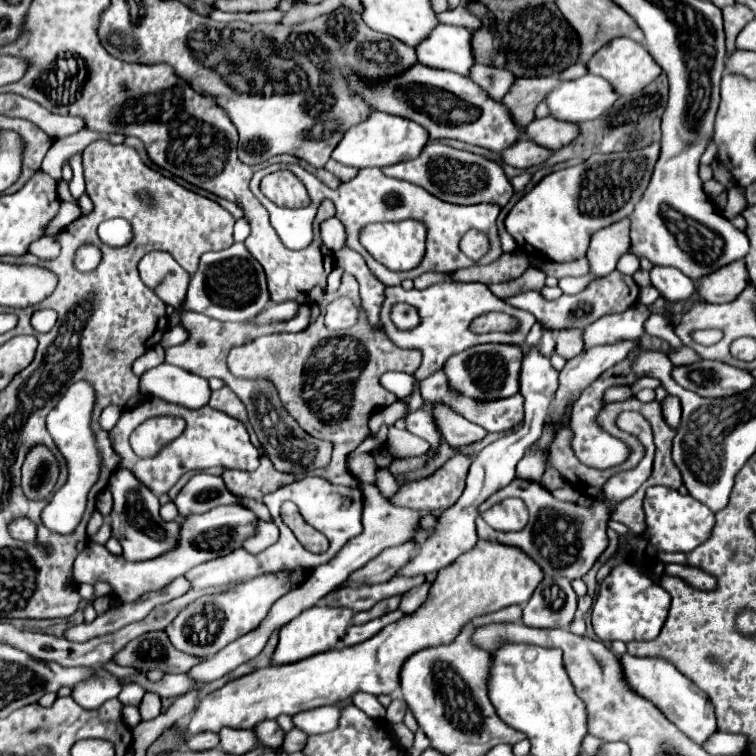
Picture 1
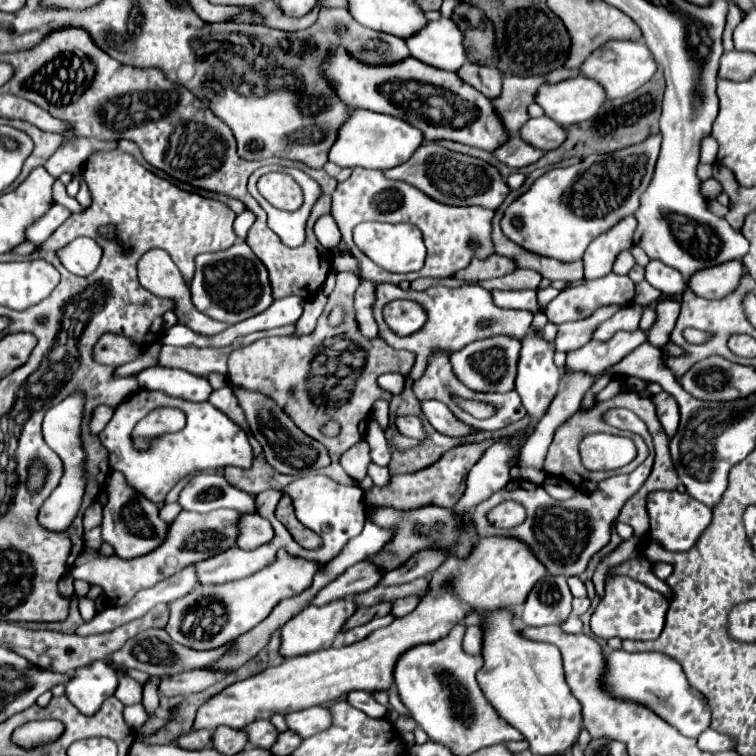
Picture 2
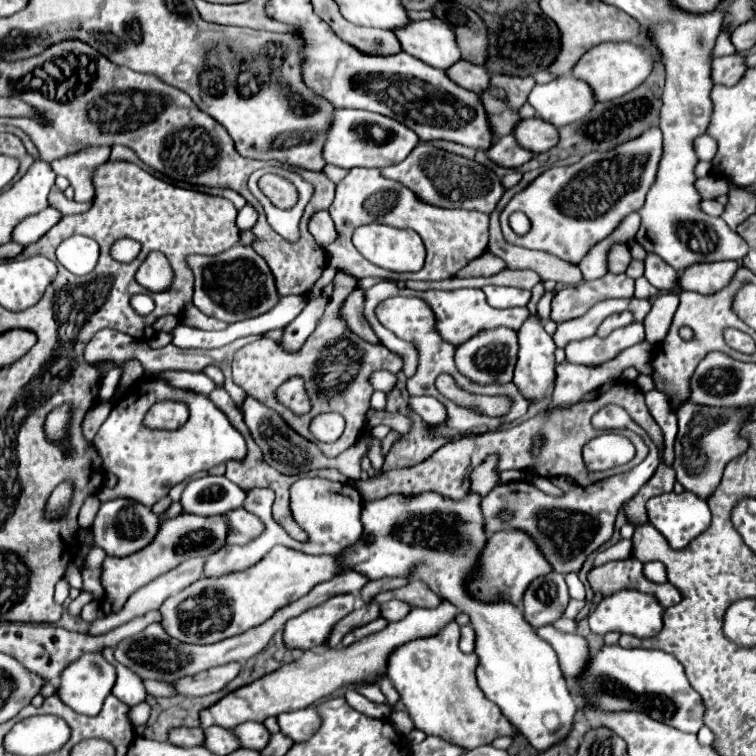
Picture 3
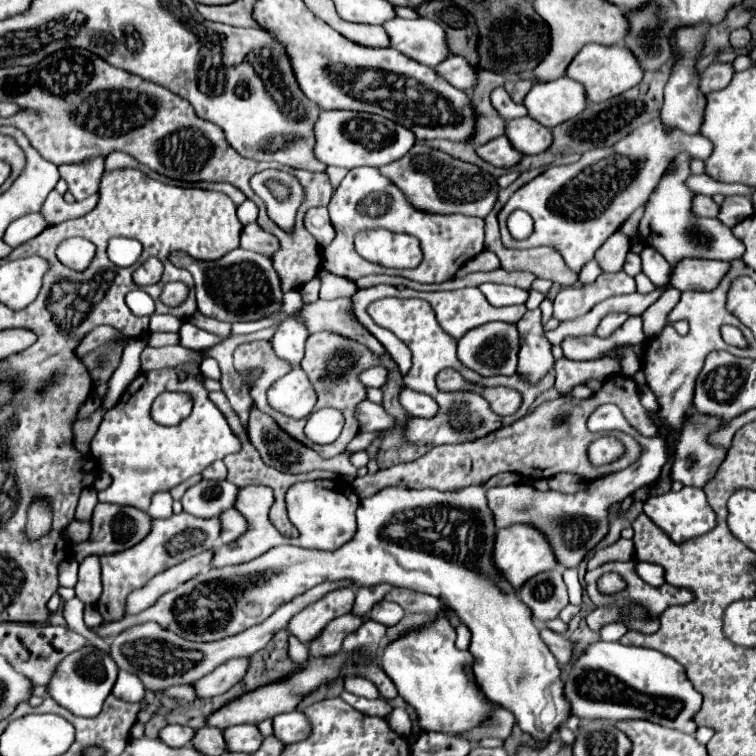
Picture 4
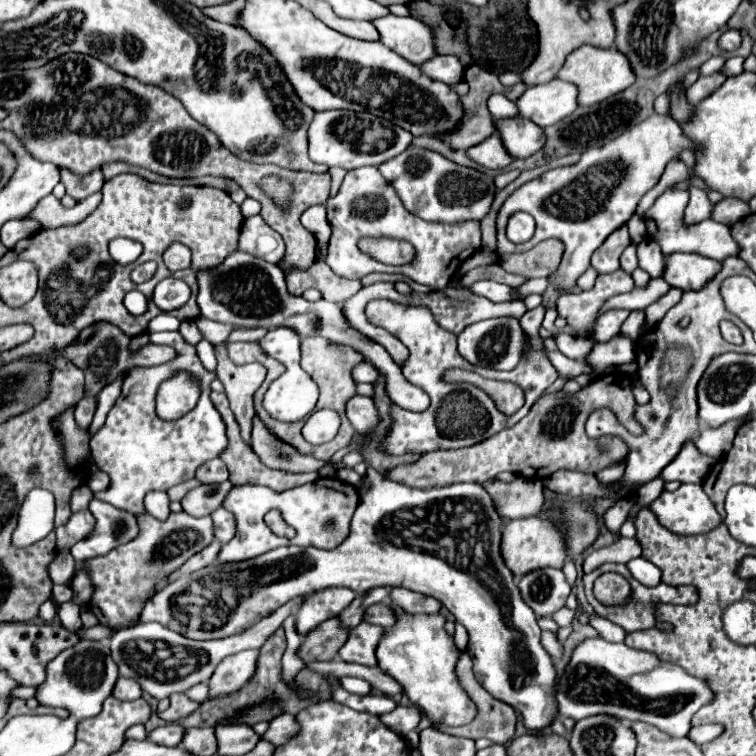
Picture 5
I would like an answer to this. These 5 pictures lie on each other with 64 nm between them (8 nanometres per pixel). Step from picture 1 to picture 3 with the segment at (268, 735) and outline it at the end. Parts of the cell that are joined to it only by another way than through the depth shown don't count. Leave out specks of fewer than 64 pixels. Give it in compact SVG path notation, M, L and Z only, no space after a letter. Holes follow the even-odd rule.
M260 722L238 724L232 732L238 738L240 746L242 748L250 748L250 750L262 750L264 744L268 744L268 736L270 736Z

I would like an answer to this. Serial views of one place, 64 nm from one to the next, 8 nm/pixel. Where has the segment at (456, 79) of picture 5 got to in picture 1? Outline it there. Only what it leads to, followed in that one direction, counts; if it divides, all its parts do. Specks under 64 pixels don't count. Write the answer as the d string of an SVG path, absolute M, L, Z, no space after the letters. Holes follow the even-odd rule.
M474 64L470 70L472 72L468 74L468 78L474 80L492 100L500 100L508 92L510 84L514 82L512 72L508 72L504 68Z

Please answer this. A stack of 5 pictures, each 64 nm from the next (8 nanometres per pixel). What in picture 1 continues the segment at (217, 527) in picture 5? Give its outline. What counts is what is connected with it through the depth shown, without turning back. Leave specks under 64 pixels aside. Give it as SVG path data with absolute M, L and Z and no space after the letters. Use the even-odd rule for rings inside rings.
M258 520L256 532L244 542L242 548L244 548L246 552L262 552L264 548L272 546L276 540L278 540L278 528L276 528L276 524Z

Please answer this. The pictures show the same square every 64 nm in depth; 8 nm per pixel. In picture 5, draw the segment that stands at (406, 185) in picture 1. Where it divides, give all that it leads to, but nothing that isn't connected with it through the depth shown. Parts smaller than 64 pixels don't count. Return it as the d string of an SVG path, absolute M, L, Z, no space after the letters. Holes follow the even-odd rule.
M362 166L350 170L340 186L340 192L326 202L328 222L332 228L332 236L328 242L328 258L326 264L344 278L358 278L362 280L370 272L398 272L404 274L420 284L430 286L432 290L442 290L448 286L460 264L480 250L480 226L478 222L464 222L464 224L440 224L440 222L426 222L402 206L400 198L396 196L394 188L384 180L376 166ZM362 238L398 238L406 240L414 246L412 262L404 266L388 266L380 264L372 256L364 254L358 248Z

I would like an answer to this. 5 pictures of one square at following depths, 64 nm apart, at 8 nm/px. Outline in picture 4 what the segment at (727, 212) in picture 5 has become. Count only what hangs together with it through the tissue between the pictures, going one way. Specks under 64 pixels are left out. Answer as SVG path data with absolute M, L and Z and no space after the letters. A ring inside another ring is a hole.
M726 196L720 206L718 220L722 224L726 224L728 228L734 228L740 220L744 220L752 214L754 214L754 208L752 208L752 202L748 196Z

